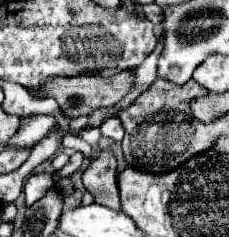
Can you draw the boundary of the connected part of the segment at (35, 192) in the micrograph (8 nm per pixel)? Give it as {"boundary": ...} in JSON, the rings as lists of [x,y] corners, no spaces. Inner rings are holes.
{"boundary":[[[32,174],[26,184],[24,184],[24,192],[26,192],[26,206],[30,206],[32,202],[36,202],[42,192],[46,192],[46,188],[54,184],[54,178],[46,176],[46,174]]]}

